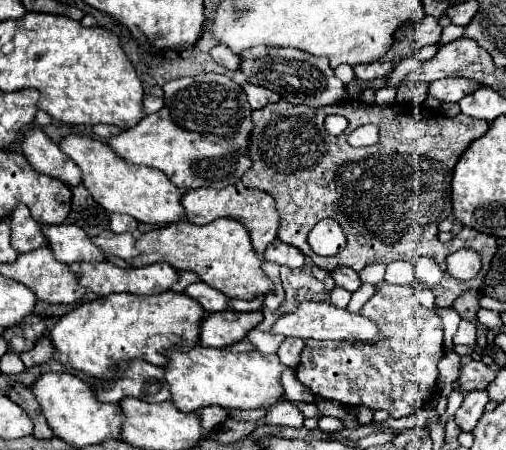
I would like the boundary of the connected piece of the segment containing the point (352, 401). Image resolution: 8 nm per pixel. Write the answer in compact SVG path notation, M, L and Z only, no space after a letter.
M382 283L376 287L374 297L360 309L362 315L380 323L382 339L376 343L352 343L352 345L320 345L310 347L306 343L302 351L302 361L296 367L296 377L302 385L306 385L316 397L338 401L342 405L366 405L370 409L386 409L392 417L406 417L428 405L432 397L436 397L436 381L438 381L438 361L444 357L444 335L442 335L442 319L436 311L426 309L418 301L418 291L412 285L388 285Z

